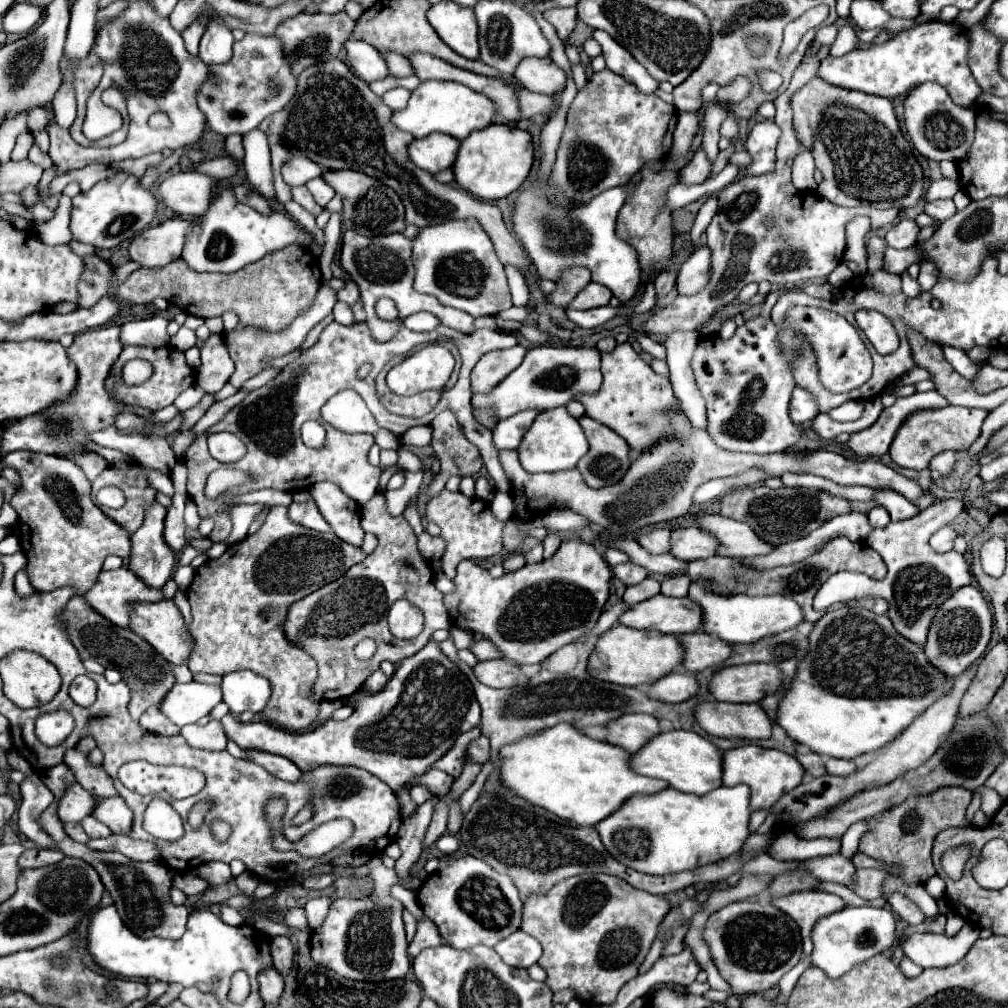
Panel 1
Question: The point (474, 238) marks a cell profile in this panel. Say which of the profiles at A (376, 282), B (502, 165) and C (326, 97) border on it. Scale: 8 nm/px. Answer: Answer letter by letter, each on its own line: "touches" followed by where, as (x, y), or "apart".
A: touches (429, 293)
B: apart
C: touches (480, 225)

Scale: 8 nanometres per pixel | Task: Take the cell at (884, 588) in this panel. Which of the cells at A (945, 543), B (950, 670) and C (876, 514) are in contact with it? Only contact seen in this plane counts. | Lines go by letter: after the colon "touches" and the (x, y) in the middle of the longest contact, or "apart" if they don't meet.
A: touches (932, 534)
B: touches (938, 609)
C: touches (884, 526)

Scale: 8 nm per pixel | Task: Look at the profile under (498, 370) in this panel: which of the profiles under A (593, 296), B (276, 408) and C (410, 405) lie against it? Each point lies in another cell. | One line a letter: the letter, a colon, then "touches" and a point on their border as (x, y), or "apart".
A: apart
B: touches (480, 358)
C: apart

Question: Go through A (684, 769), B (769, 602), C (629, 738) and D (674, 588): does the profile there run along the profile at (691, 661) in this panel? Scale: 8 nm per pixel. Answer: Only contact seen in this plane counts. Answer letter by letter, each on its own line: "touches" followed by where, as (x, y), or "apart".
A: apart
B: touches (717, 636)
C: apart
D: apart

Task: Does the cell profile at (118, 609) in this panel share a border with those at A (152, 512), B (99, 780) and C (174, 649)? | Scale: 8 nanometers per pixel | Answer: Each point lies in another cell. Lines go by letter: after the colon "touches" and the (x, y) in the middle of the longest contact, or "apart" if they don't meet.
A: touches (140, 578)
B: apart
C: touches (139, 602)

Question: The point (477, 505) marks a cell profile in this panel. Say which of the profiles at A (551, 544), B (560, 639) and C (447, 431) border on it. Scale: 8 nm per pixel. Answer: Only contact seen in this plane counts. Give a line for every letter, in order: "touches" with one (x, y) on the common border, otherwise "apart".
A: apart
B: touches (459, 563)
C: touches (438, 494)

